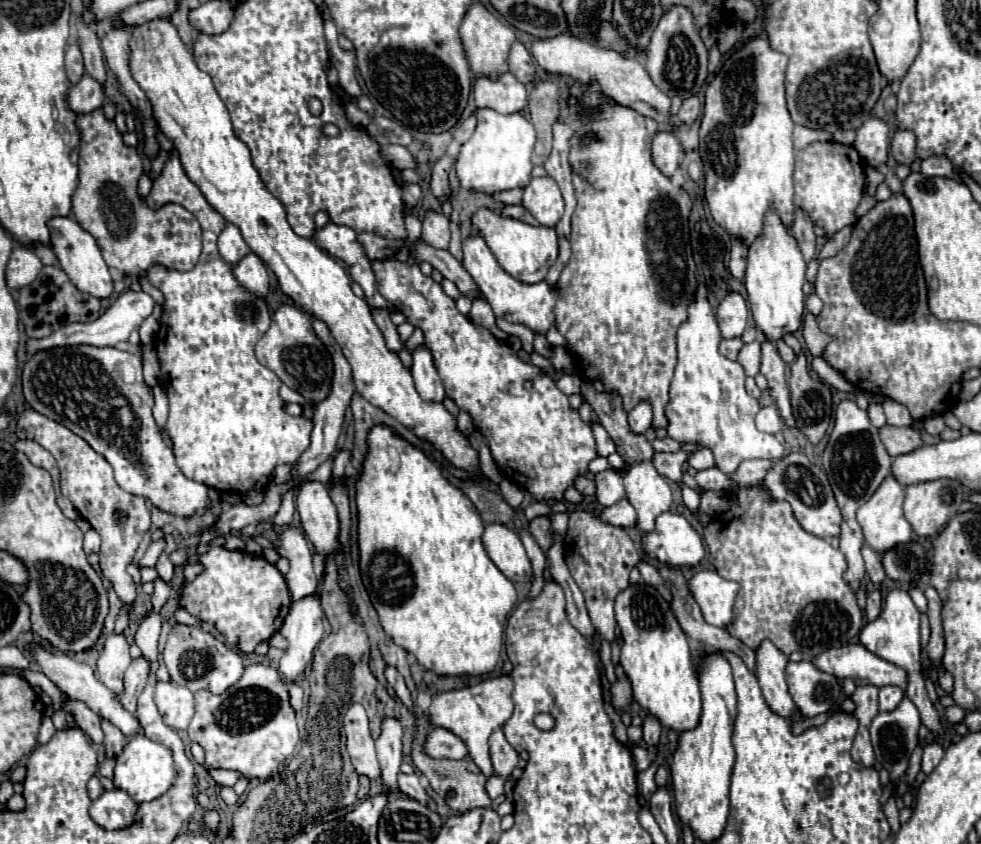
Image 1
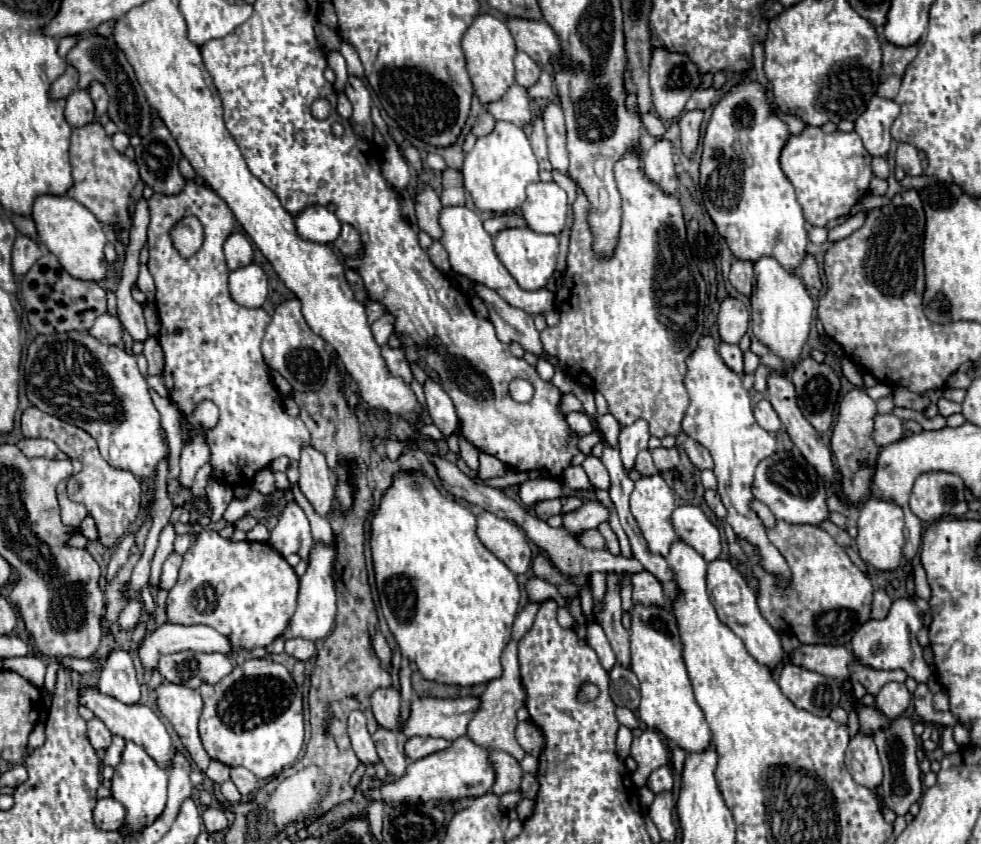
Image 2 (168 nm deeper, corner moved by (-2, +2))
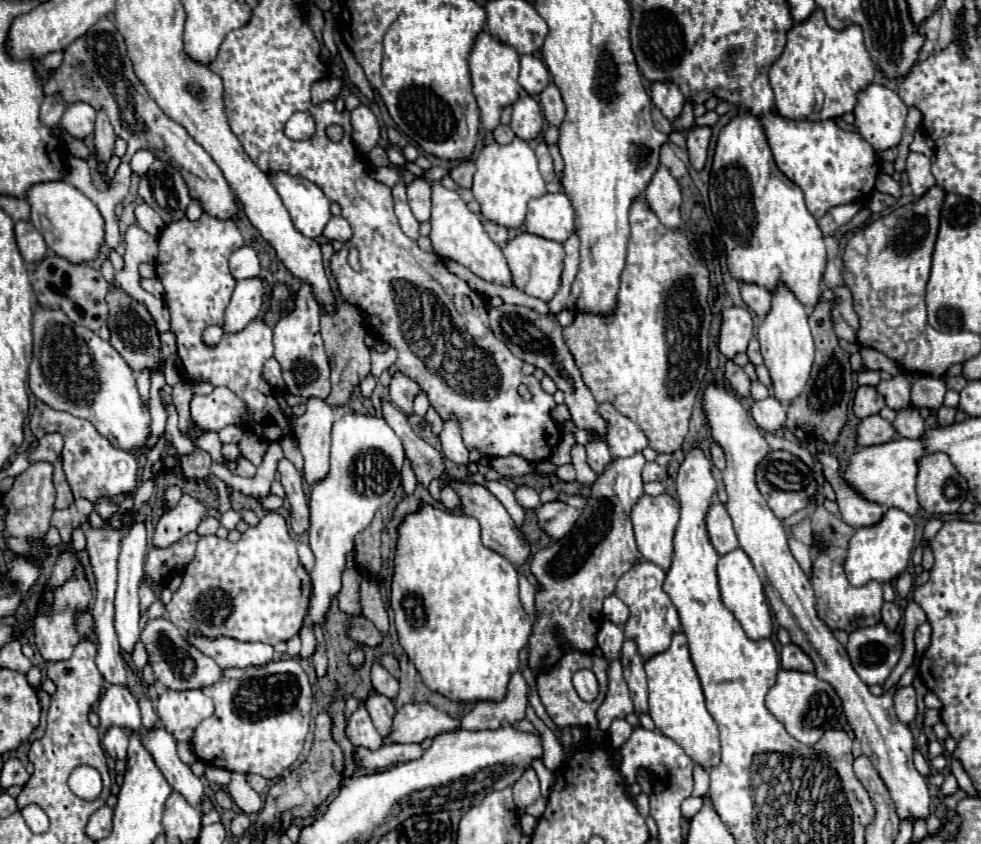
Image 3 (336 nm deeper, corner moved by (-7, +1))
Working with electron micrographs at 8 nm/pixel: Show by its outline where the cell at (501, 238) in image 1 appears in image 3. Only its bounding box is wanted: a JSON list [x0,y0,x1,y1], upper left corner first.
[503,232,563,302]

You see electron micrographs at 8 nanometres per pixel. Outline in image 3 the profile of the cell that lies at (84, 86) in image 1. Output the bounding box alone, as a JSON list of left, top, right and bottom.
[61,102,95,138]

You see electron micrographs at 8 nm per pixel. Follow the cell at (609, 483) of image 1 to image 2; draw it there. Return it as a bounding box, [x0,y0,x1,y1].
[582,453,610,489]

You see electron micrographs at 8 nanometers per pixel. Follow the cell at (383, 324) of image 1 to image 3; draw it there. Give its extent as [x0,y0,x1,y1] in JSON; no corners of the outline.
[389,372,421,414]

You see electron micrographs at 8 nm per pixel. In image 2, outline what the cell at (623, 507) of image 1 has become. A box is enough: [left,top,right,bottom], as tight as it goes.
[562,501,608,535]

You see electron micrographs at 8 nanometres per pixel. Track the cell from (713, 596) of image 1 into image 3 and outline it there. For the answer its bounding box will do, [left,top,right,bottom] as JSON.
[717,548,773,640]

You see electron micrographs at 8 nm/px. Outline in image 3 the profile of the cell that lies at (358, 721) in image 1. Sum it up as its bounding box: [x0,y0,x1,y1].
[347,704,383,750]

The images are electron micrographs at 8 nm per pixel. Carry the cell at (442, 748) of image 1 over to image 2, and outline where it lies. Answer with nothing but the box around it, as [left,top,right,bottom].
[404,737,450,761]

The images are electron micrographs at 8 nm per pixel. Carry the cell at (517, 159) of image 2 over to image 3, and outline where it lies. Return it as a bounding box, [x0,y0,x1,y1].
[473,138,545,228]

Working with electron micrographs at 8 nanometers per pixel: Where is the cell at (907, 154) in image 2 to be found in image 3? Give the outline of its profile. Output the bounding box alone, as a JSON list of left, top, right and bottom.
[905,152,935,198]

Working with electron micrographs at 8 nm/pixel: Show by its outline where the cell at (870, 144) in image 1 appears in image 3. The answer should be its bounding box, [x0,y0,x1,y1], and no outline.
[855,82,907,152]

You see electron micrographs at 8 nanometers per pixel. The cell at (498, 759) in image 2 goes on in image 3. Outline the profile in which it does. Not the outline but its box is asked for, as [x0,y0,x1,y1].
[511,768,541,812]

